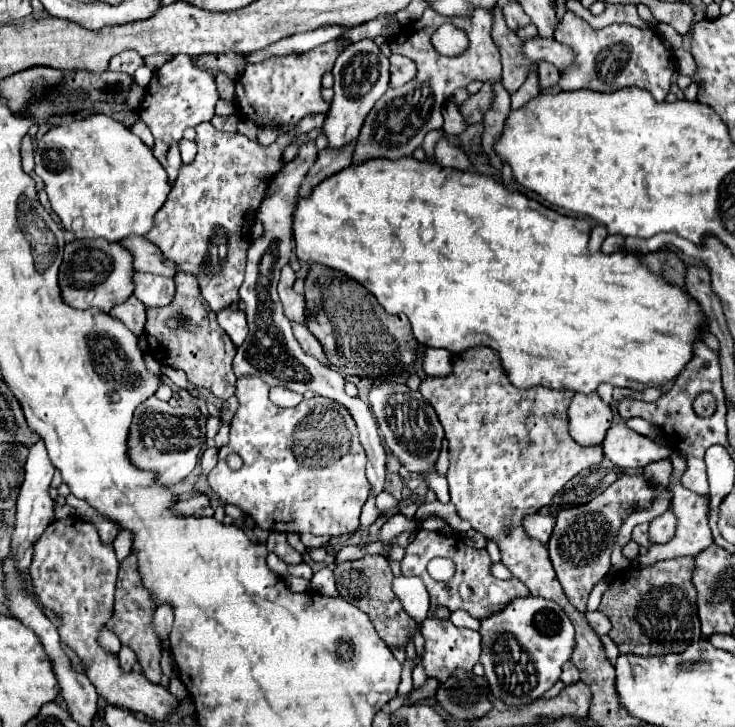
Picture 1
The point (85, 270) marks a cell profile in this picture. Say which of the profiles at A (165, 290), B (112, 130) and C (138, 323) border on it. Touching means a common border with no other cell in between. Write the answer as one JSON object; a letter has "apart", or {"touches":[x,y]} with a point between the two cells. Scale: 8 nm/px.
{"A":{"touches":[132,281]},"B":{"touches":[98,238]},"C":{"touches":[121,303]}}

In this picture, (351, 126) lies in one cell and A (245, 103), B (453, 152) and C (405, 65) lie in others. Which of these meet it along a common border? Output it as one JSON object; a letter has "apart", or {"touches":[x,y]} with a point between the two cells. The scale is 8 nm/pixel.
{"A":{"touches":[338,55]},"B":"apart","C":{"touches":[389,71]}}

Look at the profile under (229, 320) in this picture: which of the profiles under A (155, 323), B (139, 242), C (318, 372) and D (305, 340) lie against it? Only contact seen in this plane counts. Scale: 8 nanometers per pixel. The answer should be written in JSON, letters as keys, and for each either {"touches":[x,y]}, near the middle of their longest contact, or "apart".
{"A":{"touches":[224,331]},"B":"apart","C":{"touches":[247,327]},"D":"apart"}

